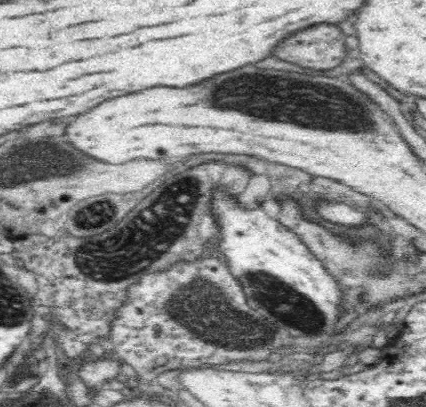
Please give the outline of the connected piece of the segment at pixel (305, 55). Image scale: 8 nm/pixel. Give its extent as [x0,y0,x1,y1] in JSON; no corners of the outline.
[275,25,346,70]

